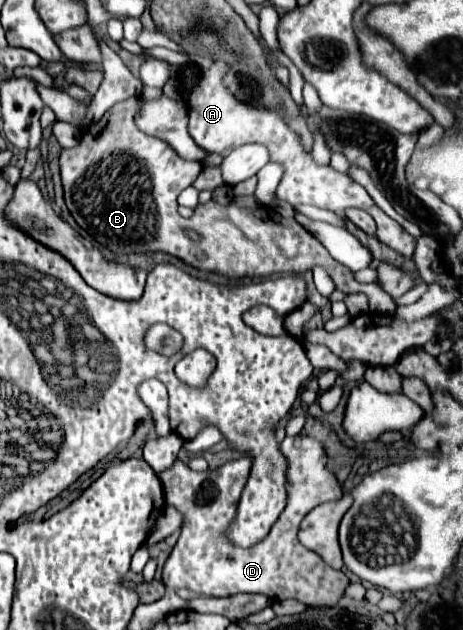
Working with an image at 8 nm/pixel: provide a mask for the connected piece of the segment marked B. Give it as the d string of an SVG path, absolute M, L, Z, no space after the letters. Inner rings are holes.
M132 96L130 100L122 100L114 104L108 112L108 124L100 130L98 136L90 144L84 140L76 148L64 148L60 152L60 176L64 184L64 200L74 216L76 224L84 228L94 240L98 240L104 248L114 252L116 256L124 254L148 254L148 252L164 252L180 258L184 264L194 266L204 272L218 272L226 278L262 278L272 274L298 274L302 276L302 264L318 264L322 266L328 276L332 278L334 286L344 294L362 292L368 296L370 312L374 314L390 314L396 310L394 300L378 286L378 284L360 284L354 280L354 274L336 262L328 250L308 232L304 230L294 218L284 218L268 206L260 210L240 210L238 206L230 204L226 208L214 204L212 200L194 210L192 218L182 218L178 214L178 194L188 188L200 174L198 162L188 162L180 158L164 140L156 136L146 136L140 128L134 126L134 116L138 116L138 98ZM186 230L198 232L200 240L190 240Z

